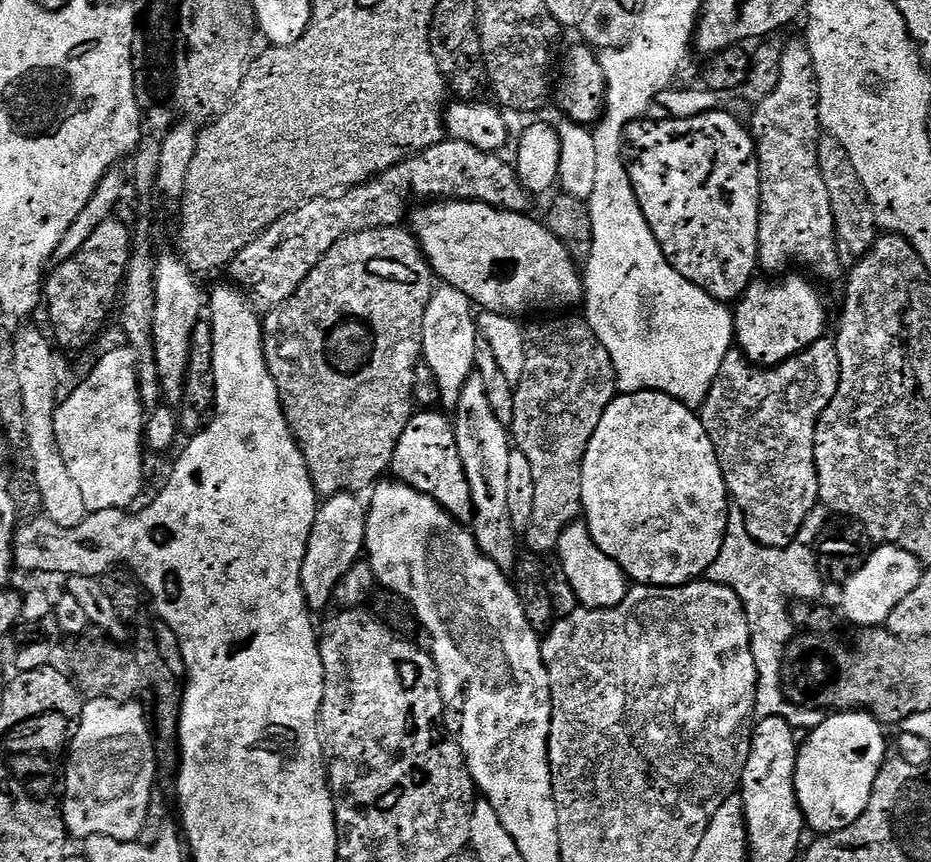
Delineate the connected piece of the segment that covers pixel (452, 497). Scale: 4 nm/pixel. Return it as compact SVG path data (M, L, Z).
M420 410L413 415L406 430L402 430L402 438L398 438L390 472L396 475L393 477L401 484L409 484L419 492L434 494L437 502L455 520L468 526L472 523L470 482L462 466L462 454L458 454L453 421L449 417L447 420L443 414L440 410Z

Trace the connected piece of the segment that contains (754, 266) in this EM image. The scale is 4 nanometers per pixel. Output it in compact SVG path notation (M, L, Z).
M723 110L699 113L690 118L679 118L680 120L648 120L641 118L635 120L630 127L624 131L624 147L628 162L628 173L630 182L636 191L638 206L658 242L658 246L664 252L674 270L682 274L690 282L694 282L700 288L704 288L715 300L735 302L748 289L758 272L758 261L760 251L758 250L758 222L760 221L760 159L756 157L756 142L752 138L751 131L736 116L731 116Z

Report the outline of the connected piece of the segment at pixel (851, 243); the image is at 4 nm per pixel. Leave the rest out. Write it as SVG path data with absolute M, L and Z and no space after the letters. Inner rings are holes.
M821 135L818 142L818 166L822 170L822 182L826 182L826 190L830 194L830 210L834 210L837 241L845 249L848 247L853 257L865 256L876 241L878 225L870 194L866 194L866 186L862 186L862 178L858 178L858 170L854 170L854 162L850 162L846 146L842 146L838 138Z

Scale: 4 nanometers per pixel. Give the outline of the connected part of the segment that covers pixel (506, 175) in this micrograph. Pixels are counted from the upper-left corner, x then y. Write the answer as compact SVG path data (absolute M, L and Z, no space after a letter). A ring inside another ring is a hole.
M445 138L439 140L434 146L424 149L401 160L400 163L387 168L375 178L367 180L364 184L358 184L354 188L341 191L339 194L320 196L317 200L311 200L309 204L303 204L290 214L278 218L265 230L250 246L242 249L235 258L226 265L231 283L247 294L257 305L265 304L265 309L279 308L287 302L306 282L310 270L318 266L318 262L328 251L331 250L342 239L343 236L365 232L371 228L395 228L401 223L400 220L409 215L408 199L411 196L421 196L421 201L428 202L435 198L437 201L446 200L474 200L481 204L488 204L491 208L505 208L507 212L529 211L533 197L530 195L524 183L520 181L520 175L516 173L515 167L503 160L503 155L494 152L483 152L478 146L470 146L470 142L462 142Z

